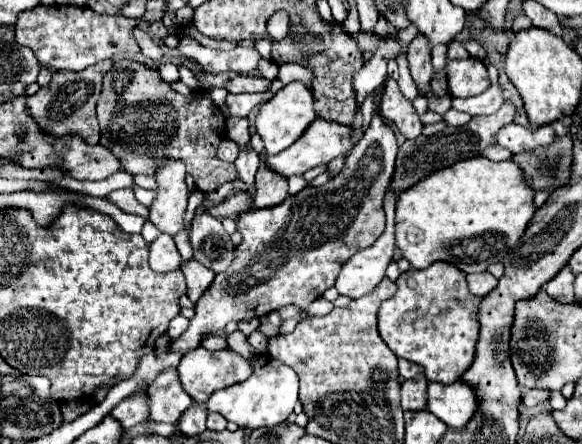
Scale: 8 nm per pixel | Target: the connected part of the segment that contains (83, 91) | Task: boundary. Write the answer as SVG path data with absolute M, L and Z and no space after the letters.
M100 61L84 71L58 71L46 87L40 87L36 95L26 99L28 113L36 117L38 125L52 135L68 135L76 133L88 141L88 145L96 145L100 141L100 125L96 119L96 101L102 89L102 77L112 67L112 61Z

